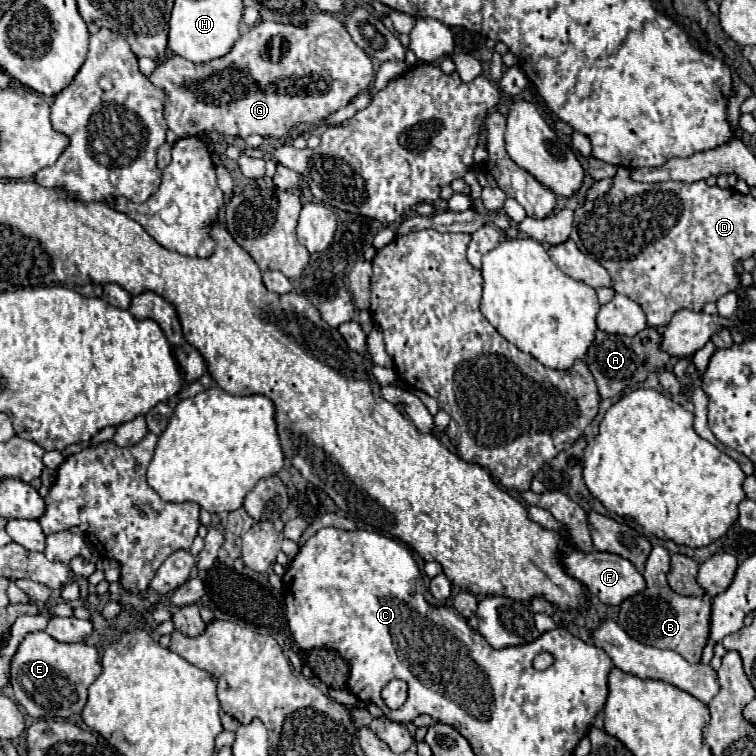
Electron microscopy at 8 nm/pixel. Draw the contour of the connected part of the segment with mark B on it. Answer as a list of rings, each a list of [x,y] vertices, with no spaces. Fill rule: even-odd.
[[[654,547],[644,569],[646,589],[632,599],[620,605],[618,623],[624,631],[644,643],[658,649],[672,649],[680,653],[688,663],[700,663],[702,649],[708,641],[711,619],[711,598],[704,594],[699,597],[676,595],[667,583],[667,573],[670,571],[670,551],[666,547]]]

